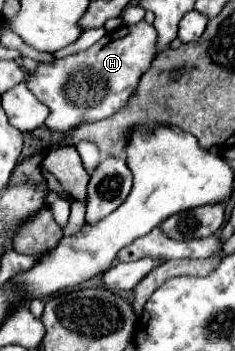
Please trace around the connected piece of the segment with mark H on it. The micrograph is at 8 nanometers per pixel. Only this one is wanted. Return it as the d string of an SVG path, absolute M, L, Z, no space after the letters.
M139 21L107 33L85 51L55 59L53 63L37 63L25 83L27 89L51 109L45 125L53 131L69 131L117 113L129 101L129 95L133 95L141 75L149 69L155 57L155 39L153 25Z

